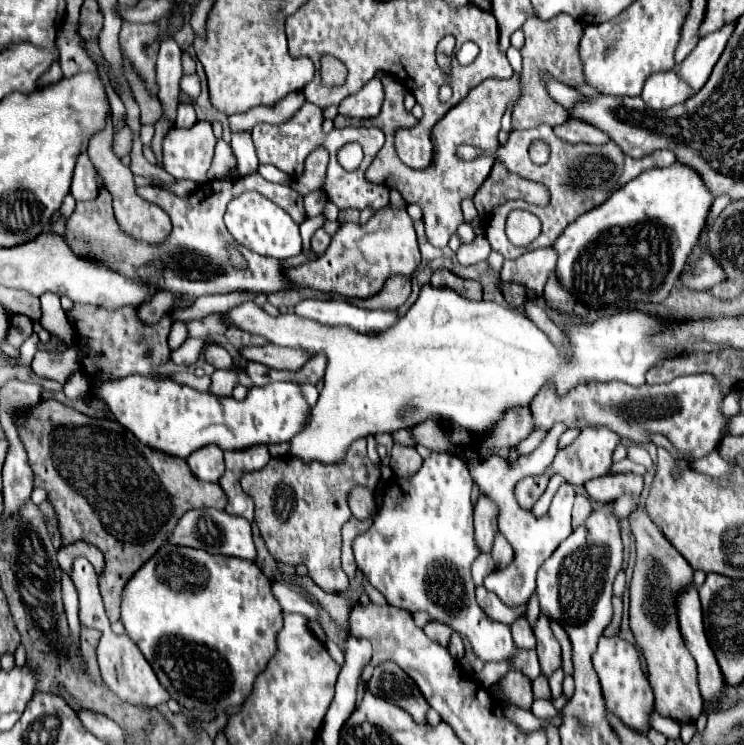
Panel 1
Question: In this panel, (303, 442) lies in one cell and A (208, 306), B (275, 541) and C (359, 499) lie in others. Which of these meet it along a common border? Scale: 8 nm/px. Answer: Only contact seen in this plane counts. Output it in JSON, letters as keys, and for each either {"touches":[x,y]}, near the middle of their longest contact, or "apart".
{"A":{"touches":[239,304]},"B":{"touches":[320,461]},"C":"apart"}

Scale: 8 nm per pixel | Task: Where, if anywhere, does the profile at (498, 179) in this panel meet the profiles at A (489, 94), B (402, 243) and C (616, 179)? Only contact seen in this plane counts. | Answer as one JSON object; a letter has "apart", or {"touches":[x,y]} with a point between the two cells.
{"A":{"touches":[485,179]},"B":"apart","C":{"touches":[522,199]}}

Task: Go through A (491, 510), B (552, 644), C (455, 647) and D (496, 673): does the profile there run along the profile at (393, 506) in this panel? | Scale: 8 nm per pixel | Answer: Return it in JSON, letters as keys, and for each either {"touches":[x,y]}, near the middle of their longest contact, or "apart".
{"A":{"touches":[474,530]},"B":{"touches":[538,660]},"C":{"touches":[460,635]},"D":{"touches":[501,661]}}

